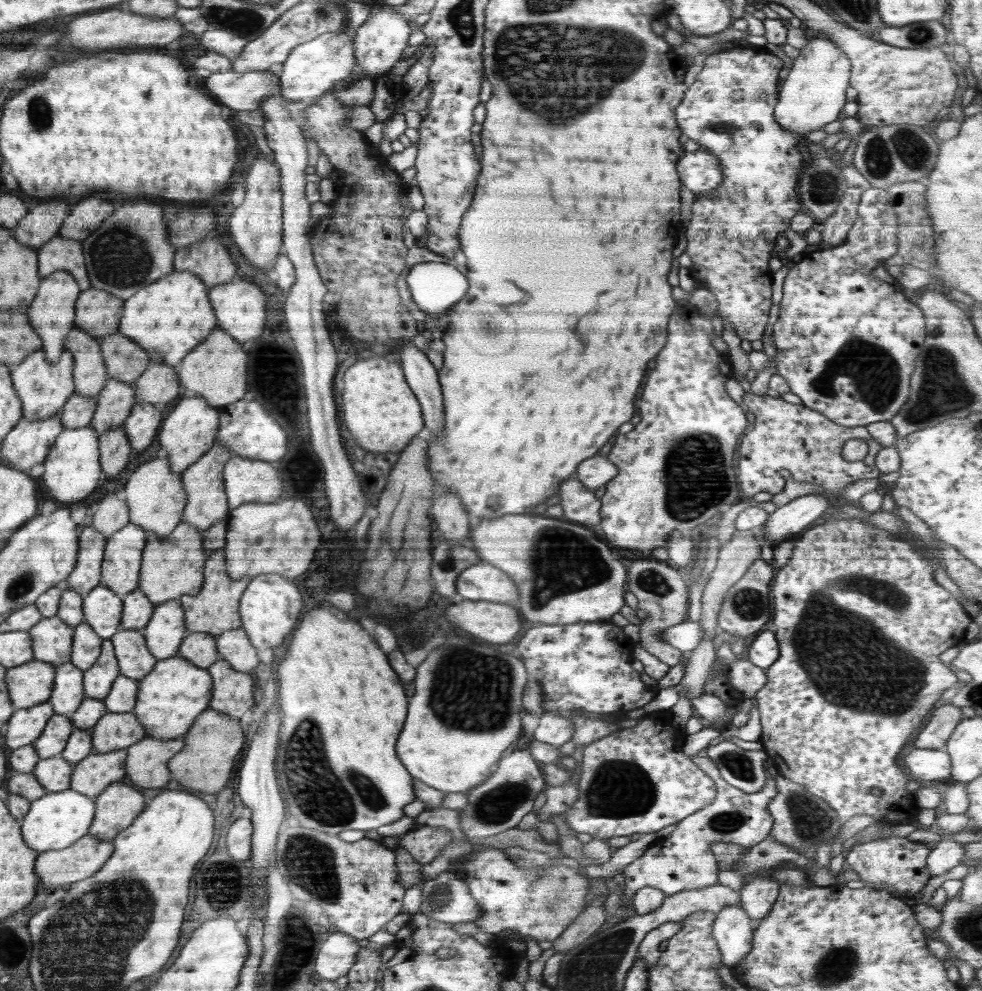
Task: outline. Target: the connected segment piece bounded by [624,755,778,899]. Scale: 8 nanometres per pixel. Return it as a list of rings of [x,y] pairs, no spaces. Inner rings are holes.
[[[692,756],[692,762],[714,781],[716,796],[714,801],[676,823],[673,833],[664,837],[662,844],[651,845],[644,854],[631,862],[624,870],[624,897],[632,899],[638,889],[653,886],[668,895],[683,890],[708,888],[718,884],[717,862],[710,851],[716,842],[734,843],[742,847],[753,847],[769,836],[774,826],[768,812],[770,800],[778,794],[776,781],[768,779],[758,792],[747,793],[722,780],[720,770],[708,757]]]

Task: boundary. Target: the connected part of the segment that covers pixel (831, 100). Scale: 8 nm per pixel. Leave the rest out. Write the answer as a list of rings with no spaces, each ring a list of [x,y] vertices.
[[[819,33],[808,40],[794,59],[788,77],[780,83],[778,102],[773,112],[776,122],[788,132],[807,137],[811,131],[820,130],[828,122],[837,120],[846,104],[846,90],[850,88],[850,70],[850,59],[830,37]]]

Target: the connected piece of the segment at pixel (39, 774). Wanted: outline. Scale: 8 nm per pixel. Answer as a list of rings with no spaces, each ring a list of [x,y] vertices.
[[[61,754],[40,760],[34,768],[34,775],[48,792],[65,791],[72,782],[75,764],[65,760]]]

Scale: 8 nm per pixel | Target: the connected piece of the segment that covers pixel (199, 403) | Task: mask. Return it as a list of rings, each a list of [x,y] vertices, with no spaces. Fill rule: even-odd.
[[[186,394],[174,407],[168,417],[161,422],[160,457],[168,457],[170,470],[174,474],[182,474],[186,468],[197,460],[215,443],[220,428],[220,409],[211,407],[206,399],[194,394]]]

